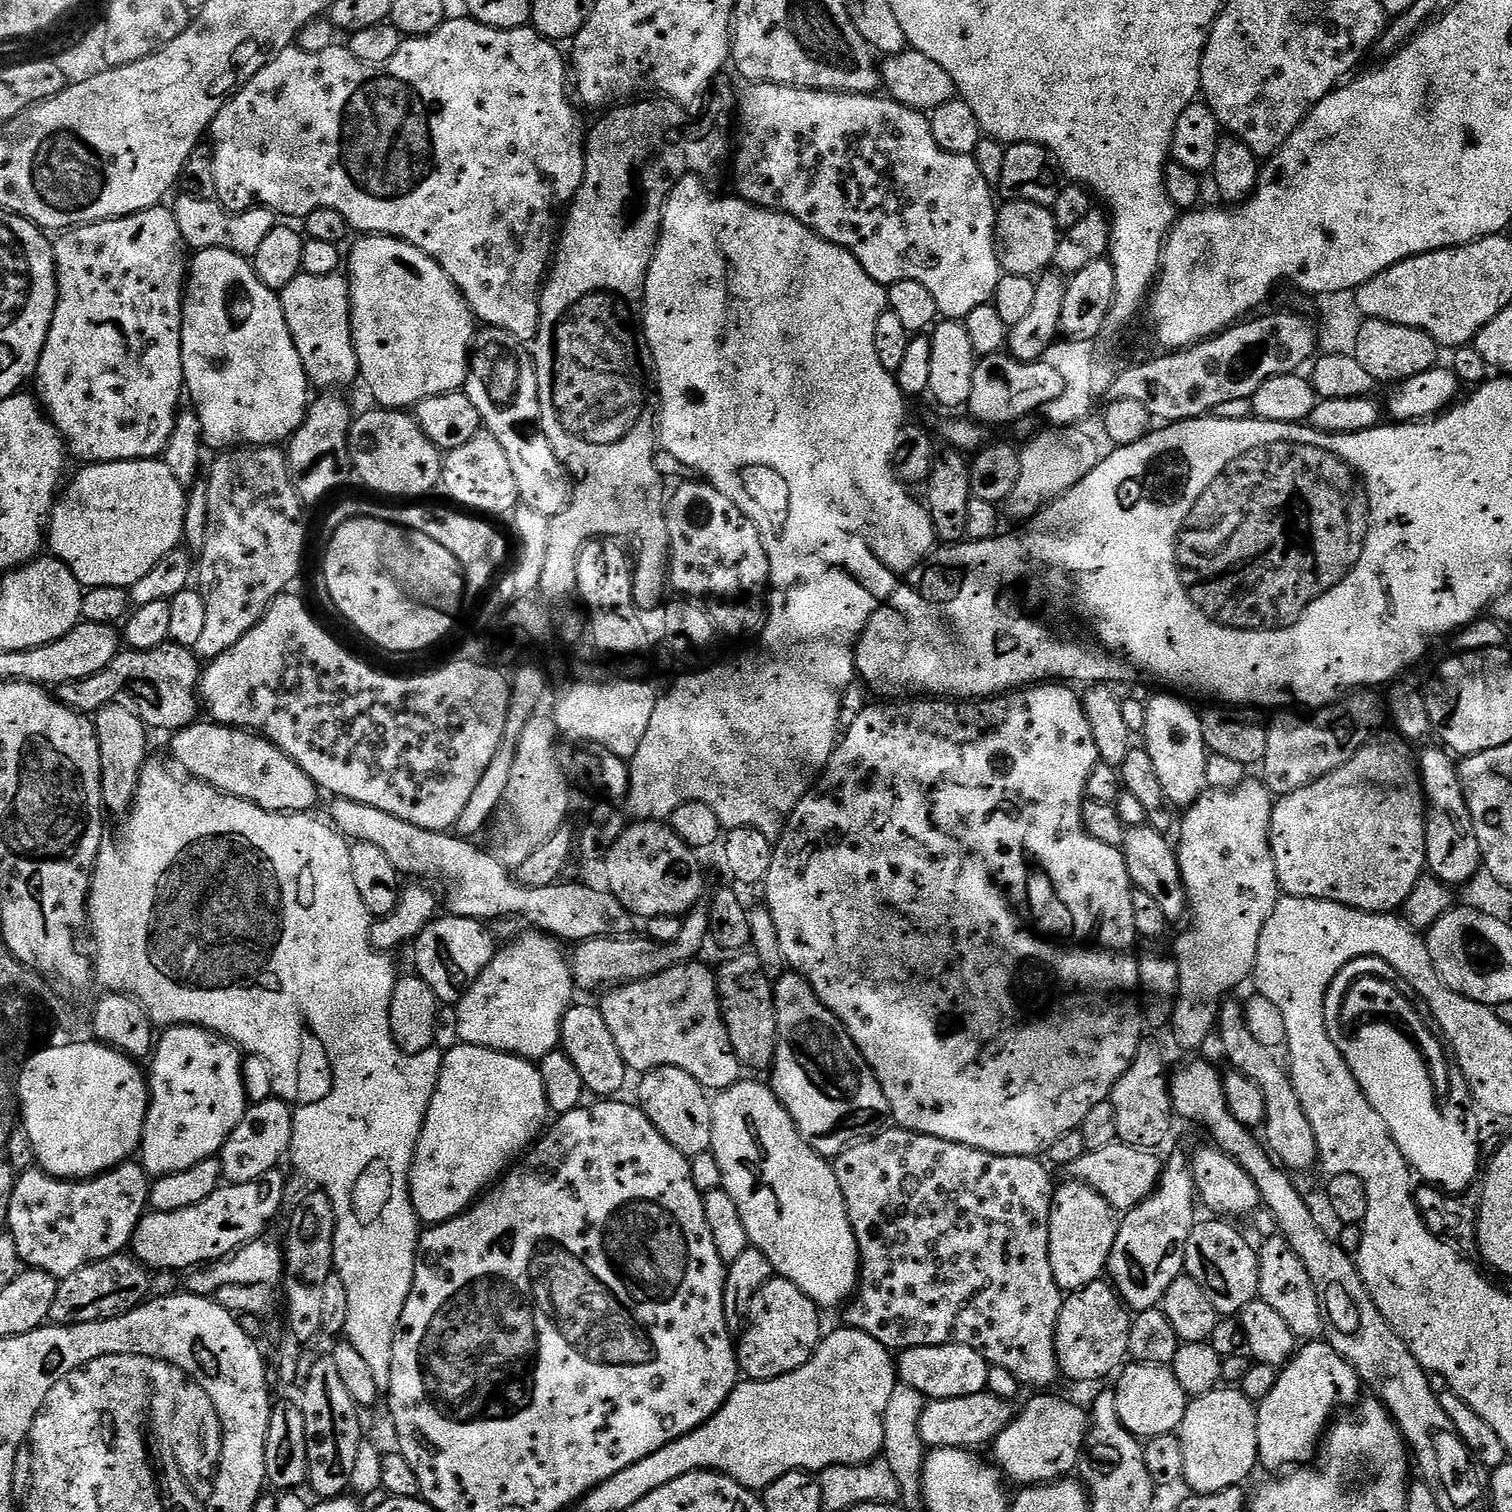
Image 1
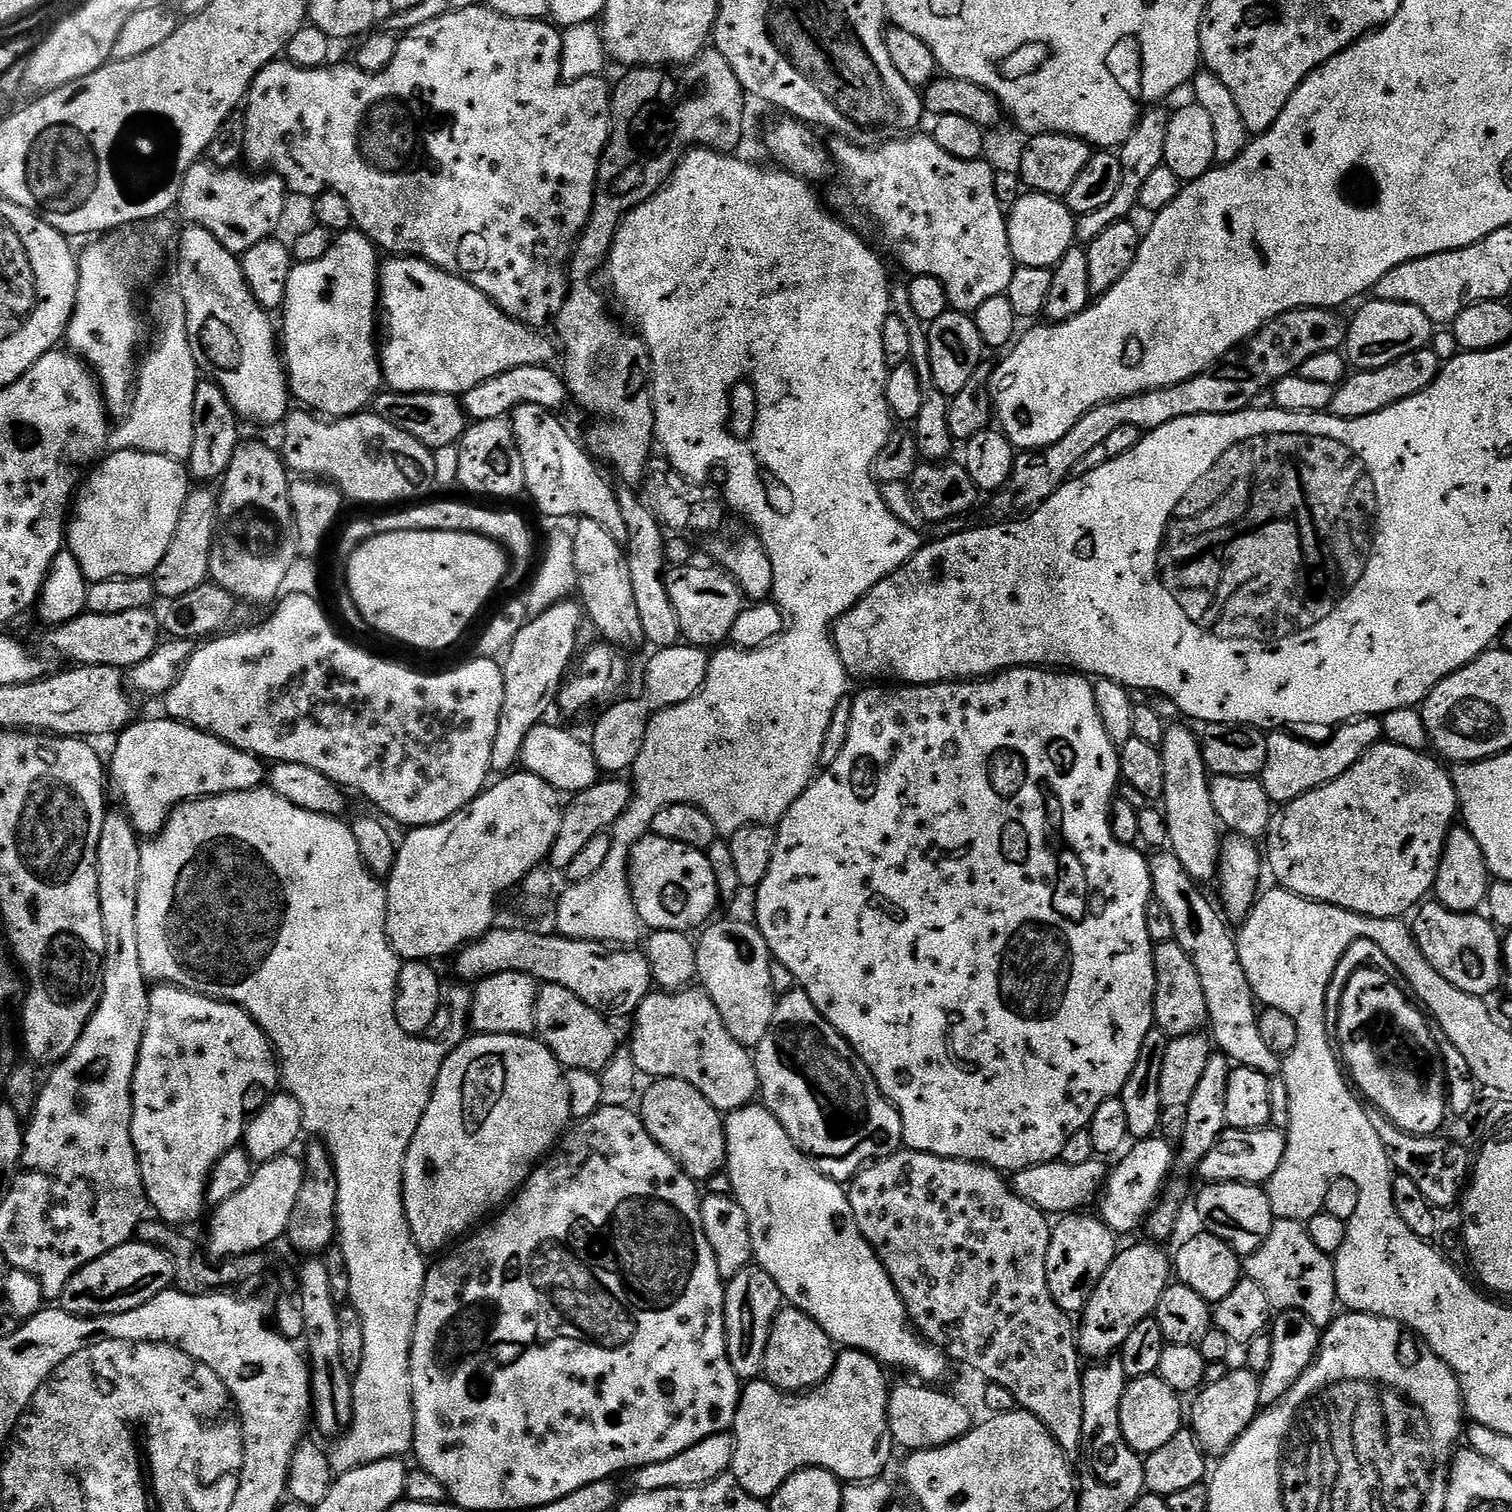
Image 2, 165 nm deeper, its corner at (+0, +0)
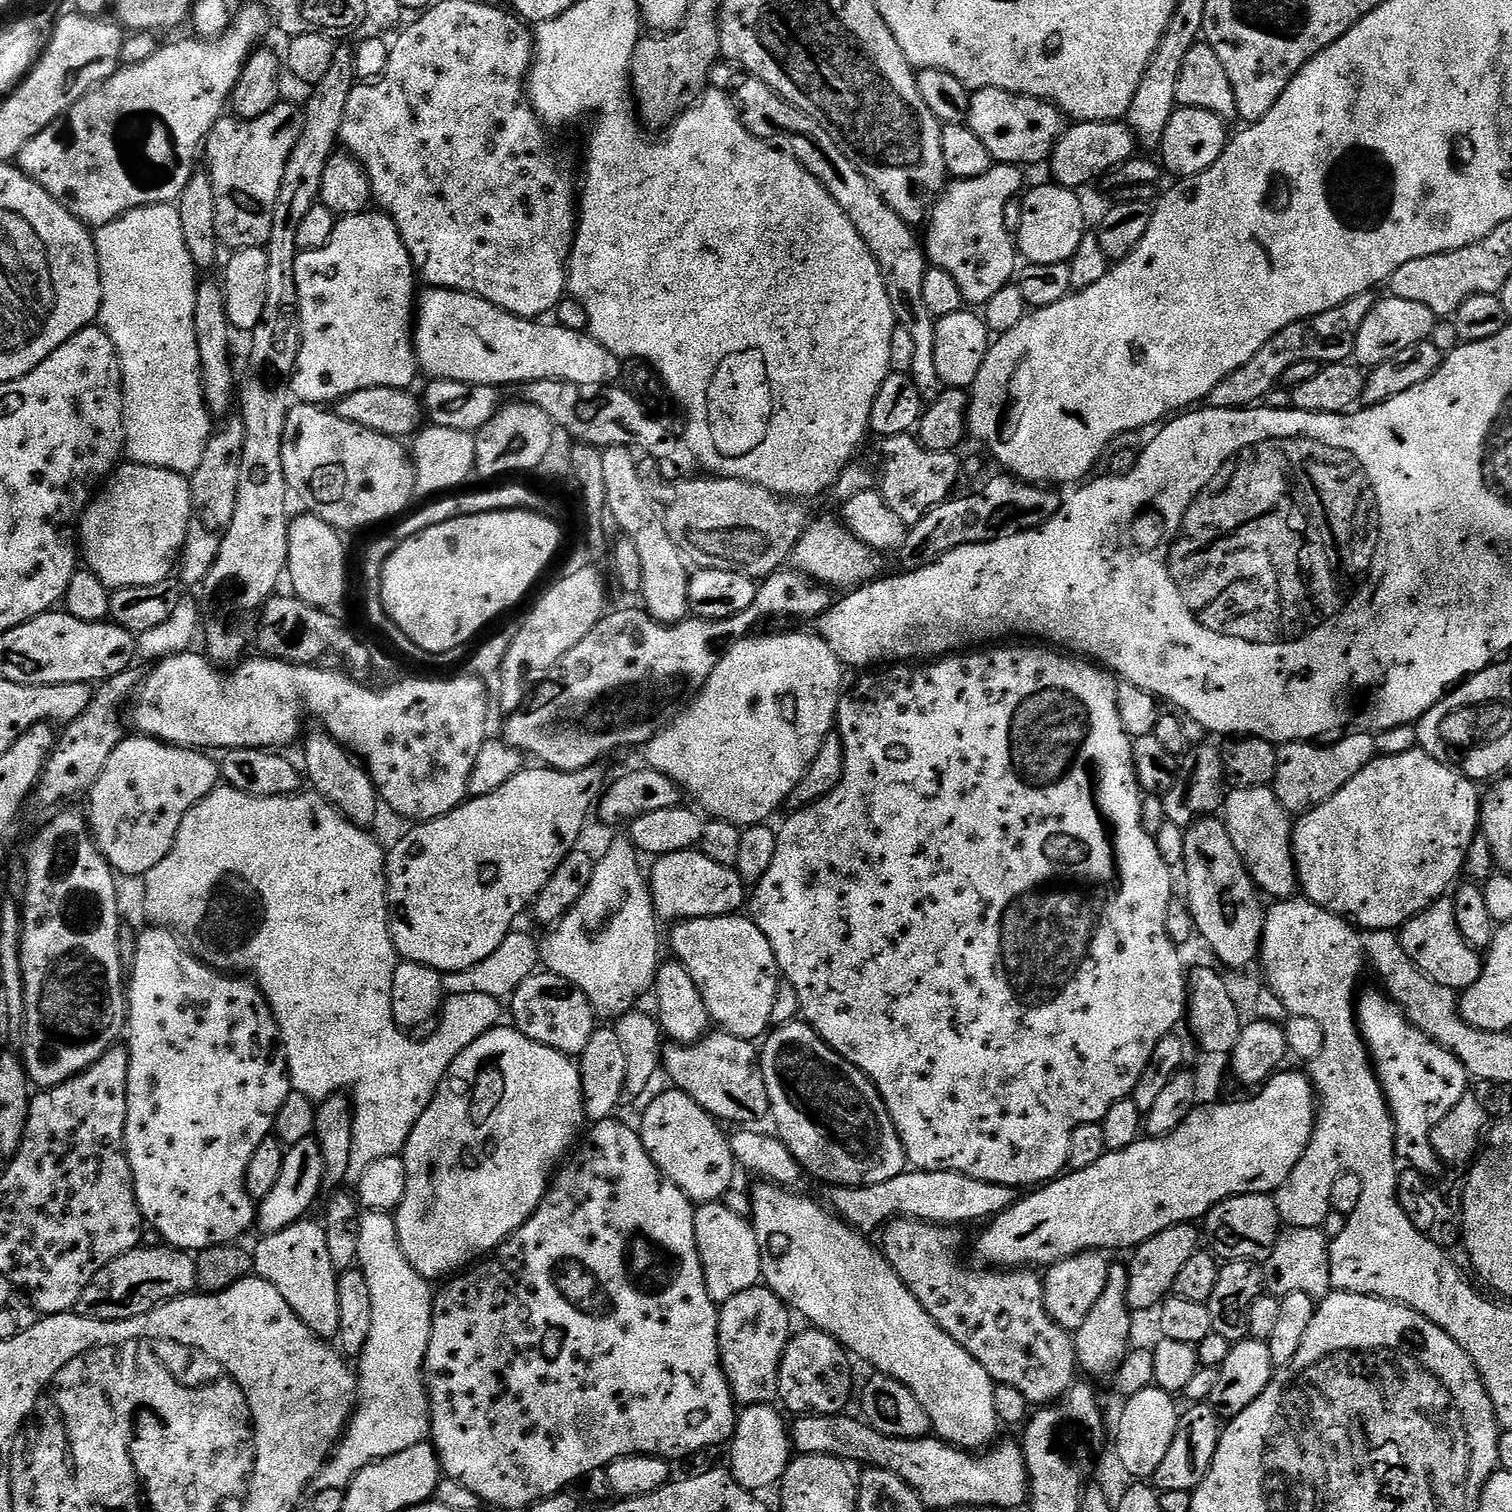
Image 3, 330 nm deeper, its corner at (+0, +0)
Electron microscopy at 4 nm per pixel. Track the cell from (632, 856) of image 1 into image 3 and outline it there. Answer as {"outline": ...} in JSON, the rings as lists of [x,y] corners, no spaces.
{"outline":[[[699,850],[675,852],[659,857],[650,868],[652,904],[661,921],[679,922],[707,916],[731,916],[746,904],[746,885],[735,868],[715,864]]]}

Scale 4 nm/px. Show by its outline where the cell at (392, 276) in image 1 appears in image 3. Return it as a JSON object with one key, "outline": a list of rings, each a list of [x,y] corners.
{"outline":[[[433,288],[421,291],[418,296],[418,311],[414,316],[414,347],[416,349],[416,362],[422,369],[425,377],[433,380],[453,380],[454,382],[470,382],[471,384],[481,384],[482,386],[494,386],[499,389],[503,384],[517,384],[523,386],[530,382],[538,382],[539,380],[561,380],[562,382],[574,382],[578,386],[594,386],[595,384],[611,384],[615,385],[619,376],[622,376],[622,368],[620,372],[621,357],[610,354],[610,350],[606,350],[606,346],[602,346],[591,334],[584,330],[575,328],[564,328],[559,322],[551,322],[552,324],[544,324],[548,322],[533,322],[531,320],[523,320],[521,316],[511,316],[509,312],[503,312],[500,308],[495,308],[490,302],[486,302],[482,298],[473,296],[471,292],[456,292],[452,288]]]}

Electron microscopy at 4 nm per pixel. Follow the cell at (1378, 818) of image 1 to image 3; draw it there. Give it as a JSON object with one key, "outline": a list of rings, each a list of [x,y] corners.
{"outline":[[[1412,747],[1406,754],[1377,755],[1376,759],[1370,761],[1365,768],[1358,770],[1358,774],[1354,774],[1354,778],[1350,778],[1350,782],[1346,782],[1346,786],[1342,786],[1342,790],[1338,790],[1338,794],[1334,794],[1326,802],[1319,804],[1317,808],[1308,809],[1295,821],[1292,829],[1292,852],[1296,856],[1296,879],[1299,891],[1318,907],[1325,908],[1327,912],[1332,912],[1335,916],[1342,916],[1353,925],[1368,932],[1387,932],[1399,929],[1400,925],[1405,924],[1411,916],[1417,916],[1419,912],[1427,910],[1435,900],[1441,899],[1447,893],[1444,891],[1448,887],[1451,889],[1461,879],[1461,877],[1459,878],[1460,871],[1463,870],[1468,856],[1470,857],[1472,843],[1476,841],[1480,826],[1482,792],[1476,788],[1479,787],[1464,773],[1456,771],[1448,764],[1438,762],[1419,747]]]}

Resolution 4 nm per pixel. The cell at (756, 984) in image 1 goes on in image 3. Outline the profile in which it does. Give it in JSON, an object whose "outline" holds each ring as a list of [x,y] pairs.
{"outline":[[[744,914],[682,920],[673,923],[671,928],[673,952],[671,955],[689,972],[711,1019],[716,1024],[720,1023],[717,1025],[723,1031],[729,1032],[731,1036],[737,1036],[739,1040],[752,1042],[757,1039],[755,1036],[763,1037],[772,1024],[774,994],[778,994],[778,986],[782,979],[780,967],[774,958],[774,950],[766,934],[762,934],[756,923]]]}

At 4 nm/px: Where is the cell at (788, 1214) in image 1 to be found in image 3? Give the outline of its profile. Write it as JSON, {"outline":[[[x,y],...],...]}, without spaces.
{"outline":[[[771,1182],[756,1183],[760,1184],[750,1188],[752,1200],[750,1219],[754,1234],[758,1238],[758,1250],[762,1258],[760,1275],[766,1287],[780,1301],[787,1304],[797,1317],[805,1316],[809,1320],[807,1323],[811,1327],[819,1328],[827,1336],[834,1337],[857,1361],[859,1361],[858,1359],[865,1360],[872,1367],[872,1370],[875,1370],[879,1375],[894,1378],[899,1384],[906,1386],[906,1390],[910,1390],[910,1394],[914,1394],[914,1398],[918,1398],[922,1410],[926,1410],[931,1431],[944,1443],[951,1444],[954,1448],[963,1448],[965,1450],[987,1449],[997,1439],[995,1436],[996,1428],[998,1429],[998,1421],[994,1414],[994,1390],[996,1389],[996,1384],[990,1378],[990,1374],[986,1374],[986,1370],[982,1370],[982,1366],[978,1366],[978,1362],[974,1358],[970,1358],[970,1354],[966,1354],[966,1350],[962,1346],[958,1346],[958,1342],[954,1342],[954,1338],[950,1338],[950,1334],[946,1334],[946,1330],[942,1330],[942,1326],[938,1326],[938,1322],[934,1322],[934,1318],[930,1318],[930,1314],[926,1314],[926,1310],[922,1310],[918,1298],[914,1298],[914,1294],[910,1294],[910,1290],[904,1285],[902,1278],[898,1278],[898,1274],[889,1266],[883,1251],[879,1247],[871,1248],[864,1241],[867,1239],[857,1229],[850,1224],[844,1223],[839,1216],[833,1214],[827,1207],[824,1209],[818,1201],[811,1200],[808,1196],[795,1196],[797,1194],[795,1191],[785,1190],[781,1185]]]}

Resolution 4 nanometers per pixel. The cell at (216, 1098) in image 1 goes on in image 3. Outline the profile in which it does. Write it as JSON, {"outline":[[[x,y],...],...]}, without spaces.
{"outline":[[[148,926],[140,937],[137,935],[130,959],[132,968],[130,964],[130,979],[126,984],[128,1109],[124,1127],[124,1151],[128,1153],[136,1201],[147,1227],[154,1229],[165,1245],[189,1254],[199,1254],[203,1248],[239,1241],[239,1236],[248,1227],[253,1227],[258,1208],[246,1190],[246,1166],[250,1166],[254,1150],[258,1150],[263,1140],[269,1139],[276,1127],[276,1115],[278,1110],[282,1110],[282,1102],[286,1102],[290,1091],[288,1061],[278,1043],[276,1020],[272,1017],[268,1000],[251,979],[240,974],[218,972],[209,964],[203,964],[185,947],[181,937],[163,926]]]}

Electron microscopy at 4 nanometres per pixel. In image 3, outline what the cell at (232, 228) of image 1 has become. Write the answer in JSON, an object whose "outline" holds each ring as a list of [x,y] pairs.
{"outline":[[[298,103],[275,104],[262,118],[237,120],[231,114],[220,117],[219,122],[206,137],[206,171],[212,180],[214,210],[216,211],[216,239],[228,250],[237,248],[264,248],[270,238],[270,226],[274,226],[274,206],[278,206],[278,190],[282,190],[282,174],[286,174],[286,162],[304,129],[304,110]]]}

